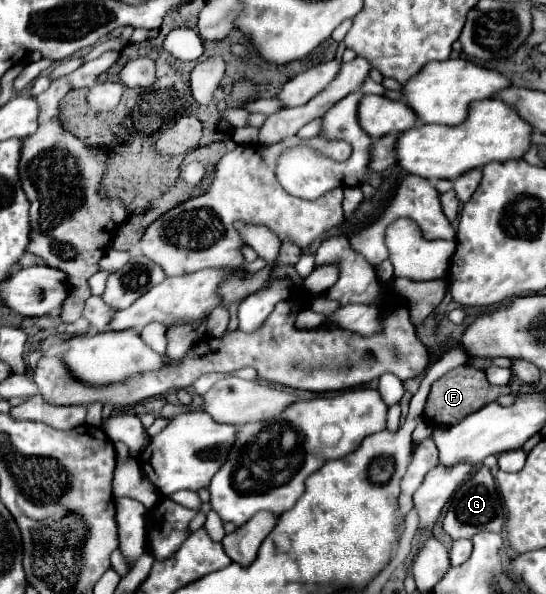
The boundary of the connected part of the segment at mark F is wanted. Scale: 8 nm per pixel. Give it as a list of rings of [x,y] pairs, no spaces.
[[[464,363],[464,365],[448,371],[438,381],[432,383],[432,389],[430,389],[430,395],[428,395],[426,407],[424,407],[424,417],[432,425],[454,425],[460,419],[464,419],[466,415],[470,415],[470,413],[478,411],[480,407],[484,407],[486,403],[492,403],[500,395],[508,395],[508,393],[510,393],[508,385],[504,385],[504,387],[490,385],[482,369],[476,369],[468,363]]]

